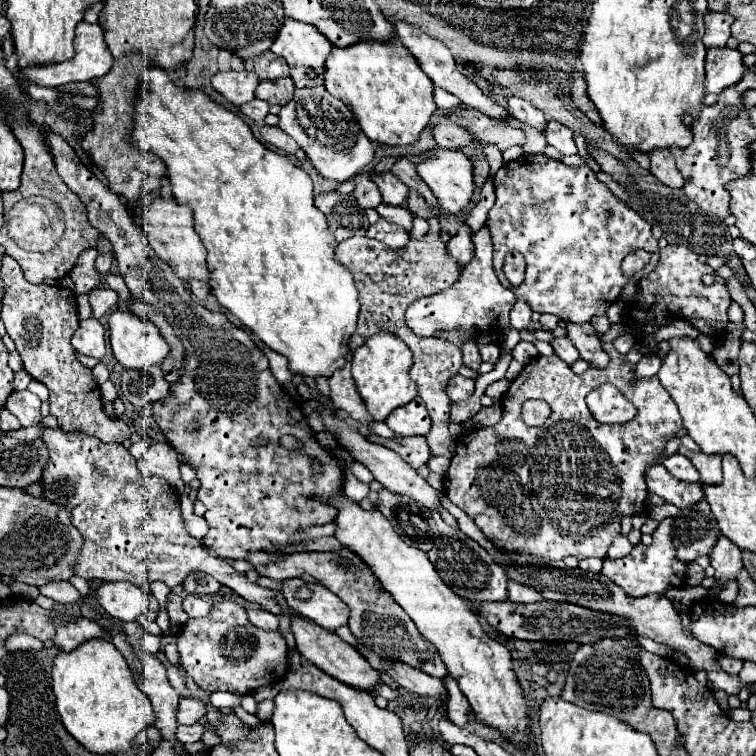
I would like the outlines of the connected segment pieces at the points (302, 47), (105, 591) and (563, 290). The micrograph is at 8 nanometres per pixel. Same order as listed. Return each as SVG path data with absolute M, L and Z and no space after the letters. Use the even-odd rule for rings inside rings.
M286 18L282 30L278 32L272 48L274 54L282 56L288 66L290 66L290 76L294 80L296 88L314 88L314 86L322 86L324 84L324 72L326 72L326 58L332 50L330 40L326 40L326 36L322 36L312 24L304 24L292 18Z
M106 582L96 590L96 594L102 608L110 616L120 618L124 622L138 620L148 606L148 600L142 588L130 582Z
M524 154L524 156L520 156L518 160L506 162L506 164L496 172L496 176L494 176L494 188L496 188L496 204L494 204L494 208L490 210L488 222L486 222L486 226L488 226L490 234L492 234L492 244L494 244L494 268L496 268L496 272L500 272L506 254L512 252L512 250L516 250L516 252L520 252L520 254L524 256L524 260L526 260L526 276L524 276L524 282L522 282L514 292L516 292L518 298L526 300L526 304L528 304L534 312L540 312L540 314L544 314L544 312L556 314L556 316L558 316L560 320L564 320L564 322L578 322L578 324L580 324L580 322L590 322L594 316L606 314L606 308L616 302L616 298L620 296L620 290L622 290L626 284L638 282L642 276L650 274L650 272L658 266L660 248L658 248L656 238L654 238L652 232L650 232L650 228L652 228L650 222L644 220L644 218L642 218L638 212L634 212L630 206L626 206L622 200L618 200L618 198L608 190L608 186L598 180L596 172L594 172L590 166L586 166L586 164L584 164L584 166L566 166L564 162L552 160L552 158L544 156L544 154L536 154L536 156ZM638 248L644 248L646 252L652 254L650 264L648 264L640 274L634 274L632 278L626 278L626 276L622 274L622 270L620 270L620 262L624 260L624 256L626 256L628 252L638 250Z

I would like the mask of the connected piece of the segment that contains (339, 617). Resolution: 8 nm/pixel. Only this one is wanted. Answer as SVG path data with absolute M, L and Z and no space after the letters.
M290 578L282 584L282 594L286 596L292 610L314 620L322 628L338 630L348 626L350 608L322 584L310 584L302 578Z

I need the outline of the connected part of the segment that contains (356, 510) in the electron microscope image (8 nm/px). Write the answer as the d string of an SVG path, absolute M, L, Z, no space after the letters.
M334 496L334 506L338 508L338 516L334 520L336 538L370 564L382 586L416 622L422 636L438 648L442 662L458 682L462 694L468 698L476 718L504 732L514 744L524 746L528 742L526 700L512 670L510 650L484 632L478 616L440 580L428 556L422 550L408 546L378 510L366 512L346 496Z

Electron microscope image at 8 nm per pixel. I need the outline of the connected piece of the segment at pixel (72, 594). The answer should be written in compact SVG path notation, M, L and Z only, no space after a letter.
M50 582L40 586L40 594L60 602L60 604L80 604L84 600L84 596L70 584L70 582Z

